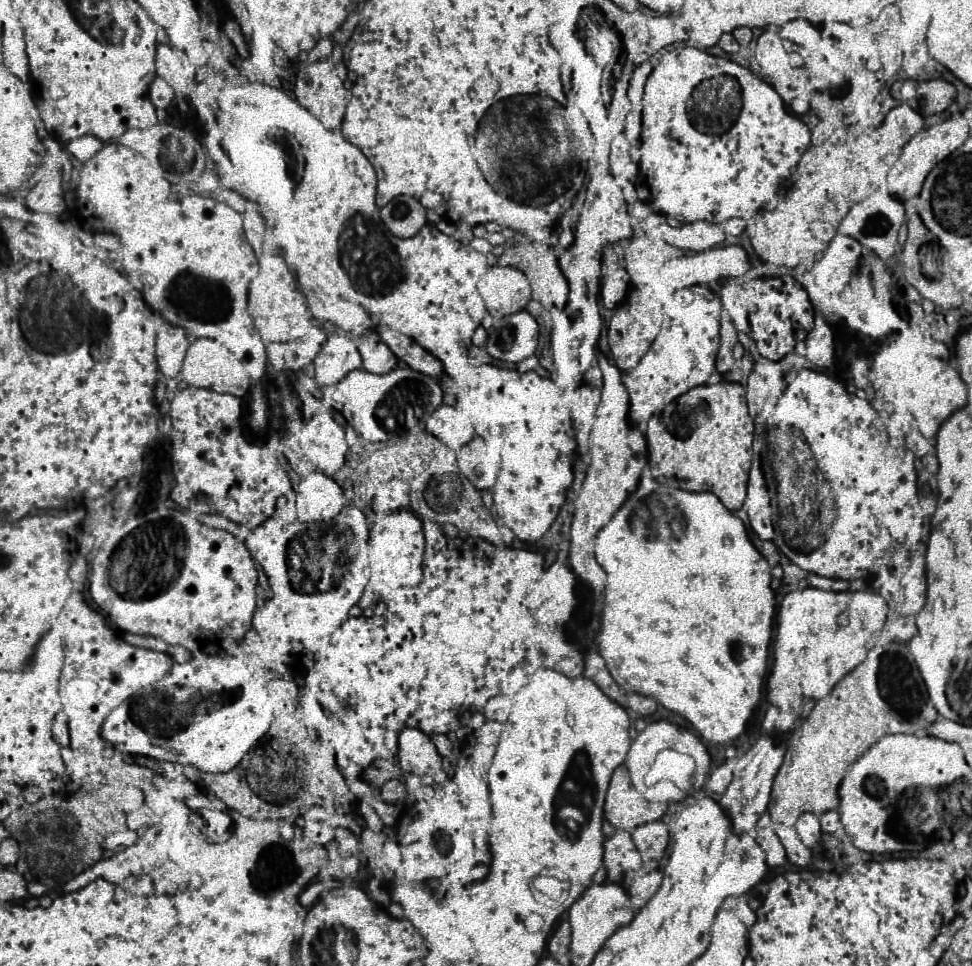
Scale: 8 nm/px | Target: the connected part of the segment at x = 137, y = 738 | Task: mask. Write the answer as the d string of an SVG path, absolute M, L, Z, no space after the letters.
M195 654L193 660L169 668L161 678L161 692L157 686L145 686L145 692L133 694L119 704L103 722L103 738L119 752L151 756L157 760L169 760L179 764L191 764L203 772L229 772L239 764L247 750L265 736L273 722L273 710L267 694L267 680L247 666L243 660L231 654Z

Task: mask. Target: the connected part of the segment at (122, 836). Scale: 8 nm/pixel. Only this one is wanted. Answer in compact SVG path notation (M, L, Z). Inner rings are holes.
M121 830L121 832L115 832L115 834L109 834L105 840L103 840L103 850L117 850L117 848L123 848L123 846L129 846L131 842L135 842L135 832L129 832L129 830Z

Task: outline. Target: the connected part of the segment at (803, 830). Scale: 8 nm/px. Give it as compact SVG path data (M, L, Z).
M803 812L799 816L799 820L795 822L795 830L801 836L801 840L811 848L819 842L821 838L821 824L819 824L819 816L815 816L813 812Z

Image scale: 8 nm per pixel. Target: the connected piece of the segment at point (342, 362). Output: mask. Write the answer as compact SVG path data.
M329 334L315 358L315 380L319 384L335 384L357 368L361 368L361 356L355 342L347 334Z

